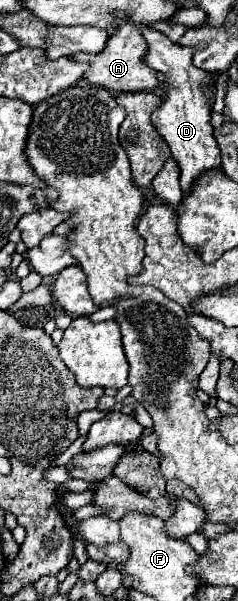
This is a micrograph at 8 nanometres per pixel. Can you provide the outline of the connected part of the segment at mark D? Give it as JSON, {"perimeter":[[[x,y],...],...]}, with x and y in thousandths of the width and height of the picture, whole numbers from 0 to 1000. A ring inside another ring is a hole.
{"perimeter":[[[613,43],[597,47],[597,60],[622,73],[622,83],[605,90],[605,106],[622,106],[630,113],[647,113],[664,120],[664,133],[672,143],[697,150],[689,163],[681,163],[681,176],[664,176],[639,186],[639,206],[655,210],[664,223],[697,233],[697,240],[714,243],[723,263],[748,270],[756,276],[756,309],[773,316],[773,323],[790,323],[790,316],[807,316],[815,300],[891,280],[924,280],[924,250],[908,243],[899,223],[891,223],[891,206],[882,206],[882,193],[891,193],[891,156],[857,153],[857,143],[891,146],[891,126],[874,120],[832,116],[807,106],[807,93],[815,93],[815,80],[773,80],[731,73],[697,57],[639,50]]]}

